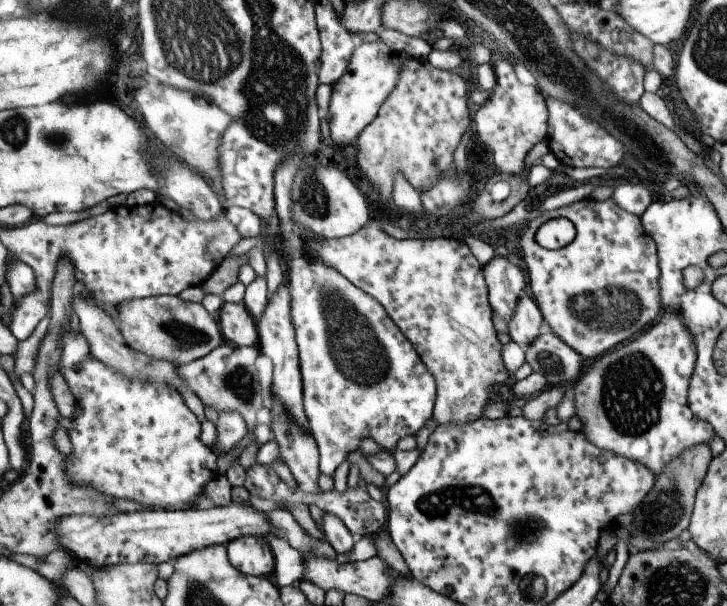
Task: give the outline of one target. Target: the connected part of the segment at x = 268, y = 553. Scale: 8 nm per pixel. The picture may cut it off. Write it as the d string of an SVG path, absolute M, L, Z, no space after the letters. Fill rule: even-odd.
M248 535L227 544L230 562L245 575L266 577L274 573L275 554L265 537Z

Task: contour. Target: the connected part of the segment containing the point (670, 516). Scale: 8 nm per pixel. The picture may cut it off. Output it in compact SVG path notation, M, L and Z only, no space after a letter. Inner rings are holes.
M707 444L698 445L686 449L680 456L671 460L671 463L655 477L651 491L631 513L633 520L626 528L629 532L630 554L659 549L661 544L679 537L681 532L688 528L696 491L702 484L711 460Z

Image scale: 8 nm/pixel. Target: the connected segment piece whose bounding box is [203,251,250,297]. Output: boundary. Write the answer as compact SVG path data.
M249 251L238 255L231 254L223 260L220 267L203 284L205 292L223 297L223 294L239 281L240 271L244 265L250 265Z

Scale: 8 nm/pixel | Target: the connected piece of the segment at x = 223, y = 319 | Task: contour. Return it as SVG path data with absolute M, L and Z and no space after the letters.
M243 302L225 303L217 314L222 334L235 347L256 347L260 343L257 320L250 314Z

